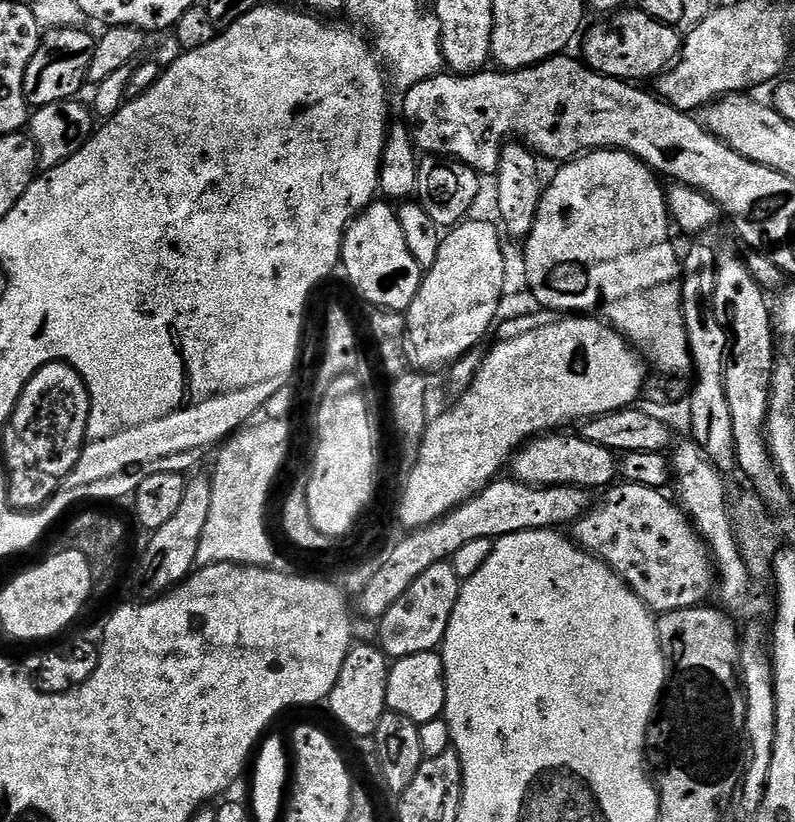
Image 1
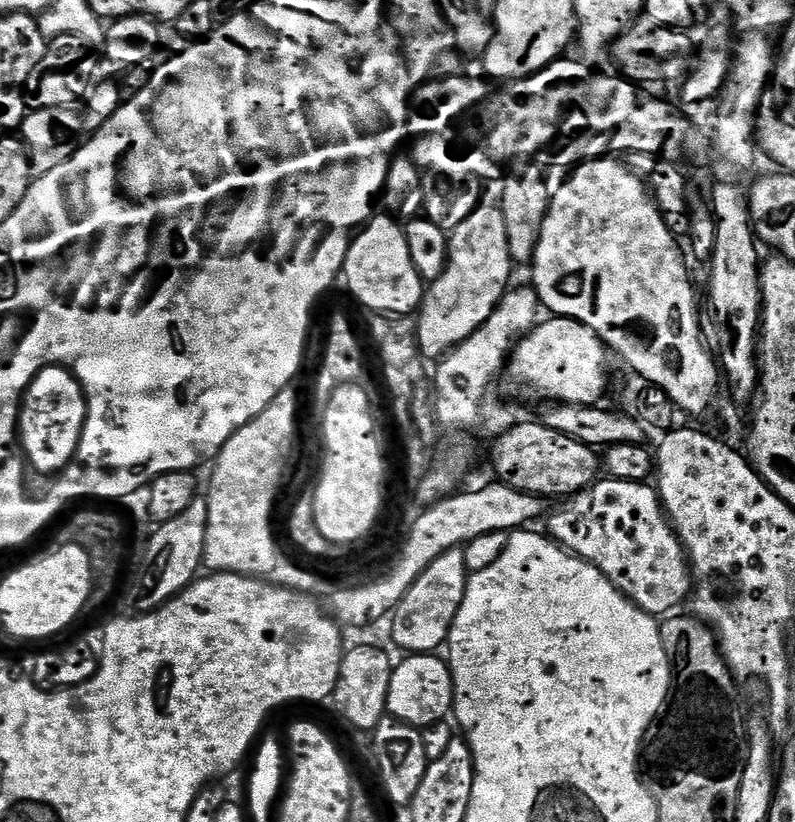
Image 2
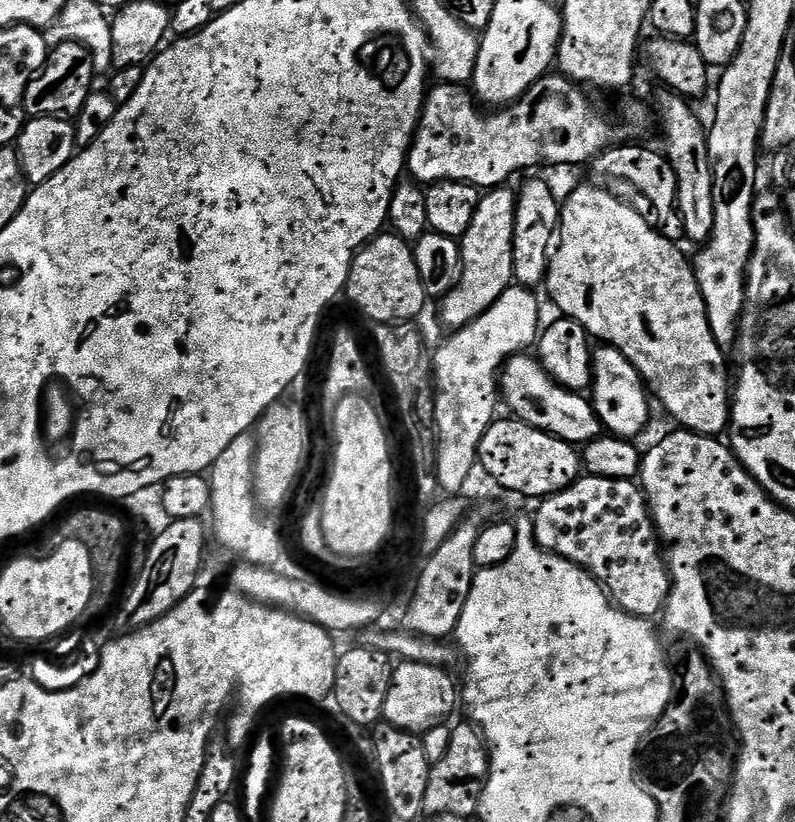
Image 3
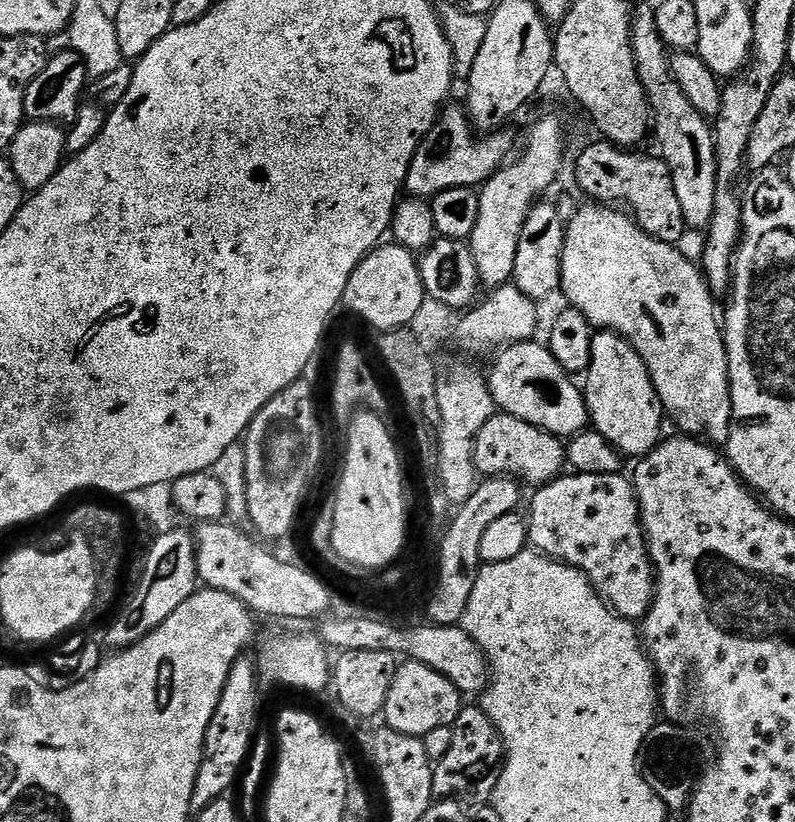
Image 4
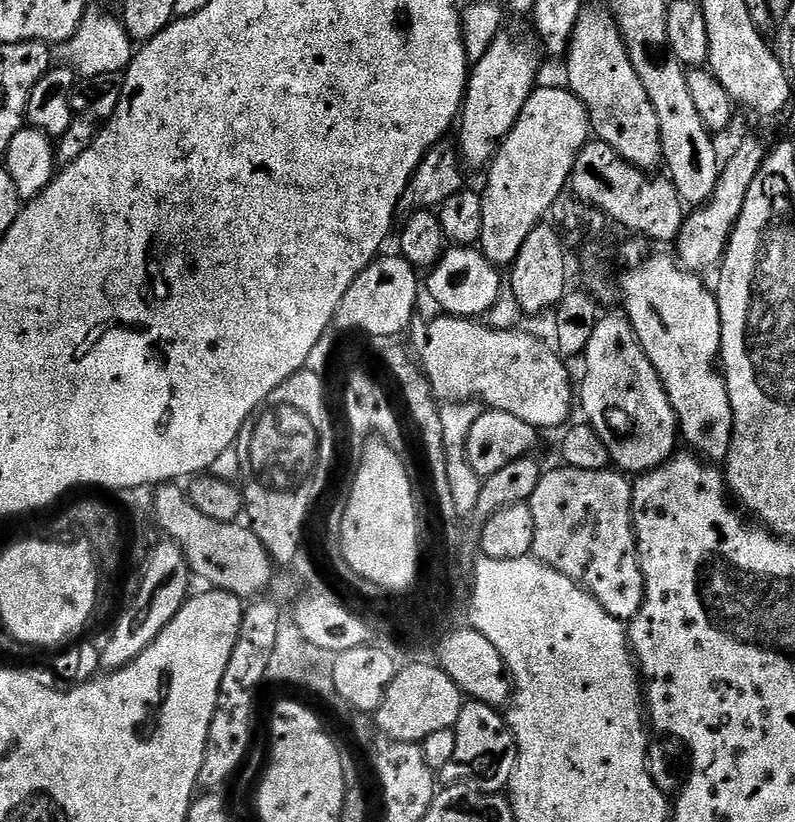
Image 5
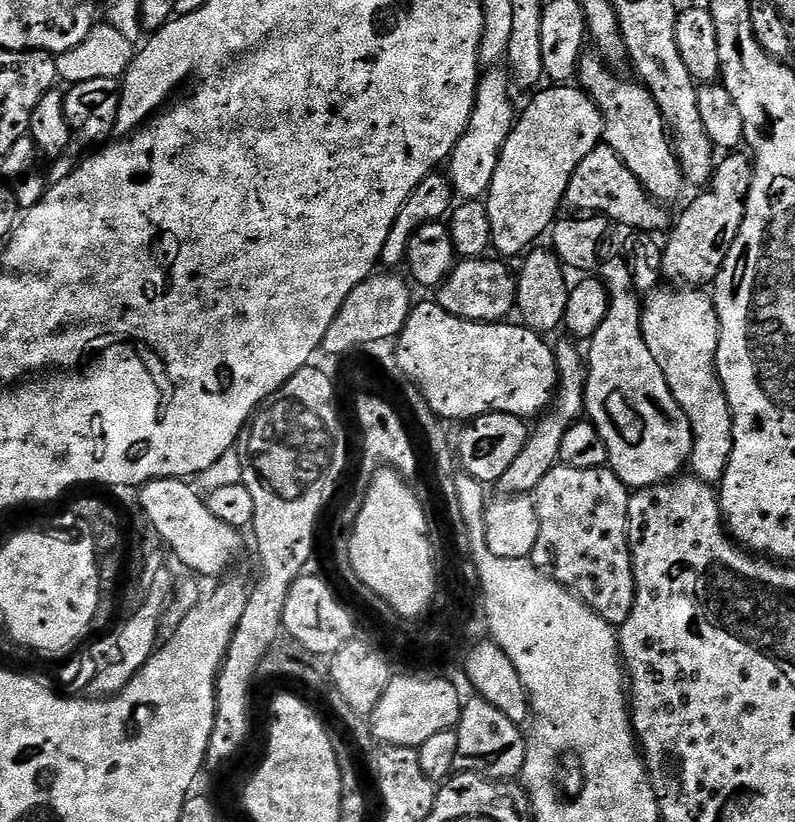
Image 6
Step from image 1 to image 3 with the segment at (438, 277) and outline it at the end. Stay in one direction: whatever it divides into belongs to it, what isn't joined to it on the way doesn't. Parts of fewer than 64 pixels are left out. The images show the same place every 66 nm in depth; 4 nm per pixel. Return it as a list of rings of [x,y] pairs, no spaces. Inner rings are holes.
[[[501,186],[487,191],[480,199],[470,230],[459,237],[462,254],[462,278],[454,290],[439,301],[440,320],[448,330],[464,328],[474,322],[484,311],[489,310],[504,291],[514,284],[514,218],[516,217],[515,191]]]

